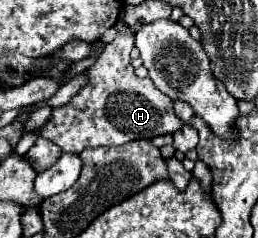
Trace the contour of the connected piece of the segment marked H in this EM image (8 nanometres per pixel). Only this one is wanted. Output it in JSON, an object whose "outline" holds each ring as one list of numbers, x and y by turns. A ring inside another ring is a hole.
{"outline":[[120,19,116,25,116,39,104,47,100,57,84,73,88,83,62,107,52,109,50,119,40,129,40,135,56,143,66,153,80,153,98,145,124,145,136,139,152,139,156,135,174,133,182,123,174,111,174,101,156,89,150,77,140,79,134,73,128,51,134,47,134,35]]}

